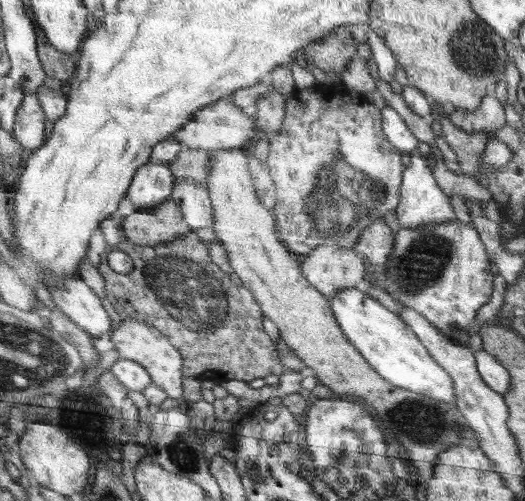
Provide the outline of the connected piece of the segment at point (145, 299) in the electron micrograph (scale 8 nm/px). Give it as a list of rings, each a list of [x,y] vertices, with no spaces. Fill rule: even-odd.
[[[194,231],[161,245],[149,247],[123,241],[113,248],[127,253],[134,266],[130,273],[117,273],[109,266],[107,254],[101,255],[96,268],[104,281],[106,298],[122,319],[137,318],[166,335],[185,359],[184,375],[216,383],[231,379],[250,382],[267,375],[280,376],[285,371],[286,366],[279,361],[281,354],[275,349],[276,343],[263,331],[262,307],[259,307],[258,300],[253,299],[253,295],[244,286],[237,287],[231,282],[229,274],[210,257],[209,244],[203,243]]]

